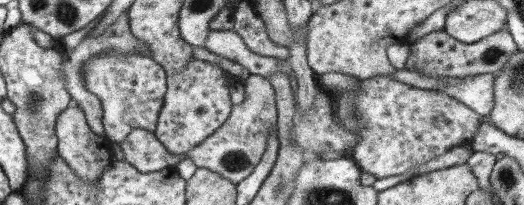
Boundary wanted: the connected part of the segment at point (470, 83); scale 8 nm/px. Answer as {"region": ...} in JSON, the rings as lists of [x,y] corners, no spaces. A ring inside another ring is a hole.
{"region":[[[490,73],[488,77],[463,76],[462,78],[449,78],[431,76],[431,78],[439,79],[442,82],[435,92],[455,98],[455,100],[468,106],[482,117],[489,114],[494,105],[494,75],[494,73]]]}

